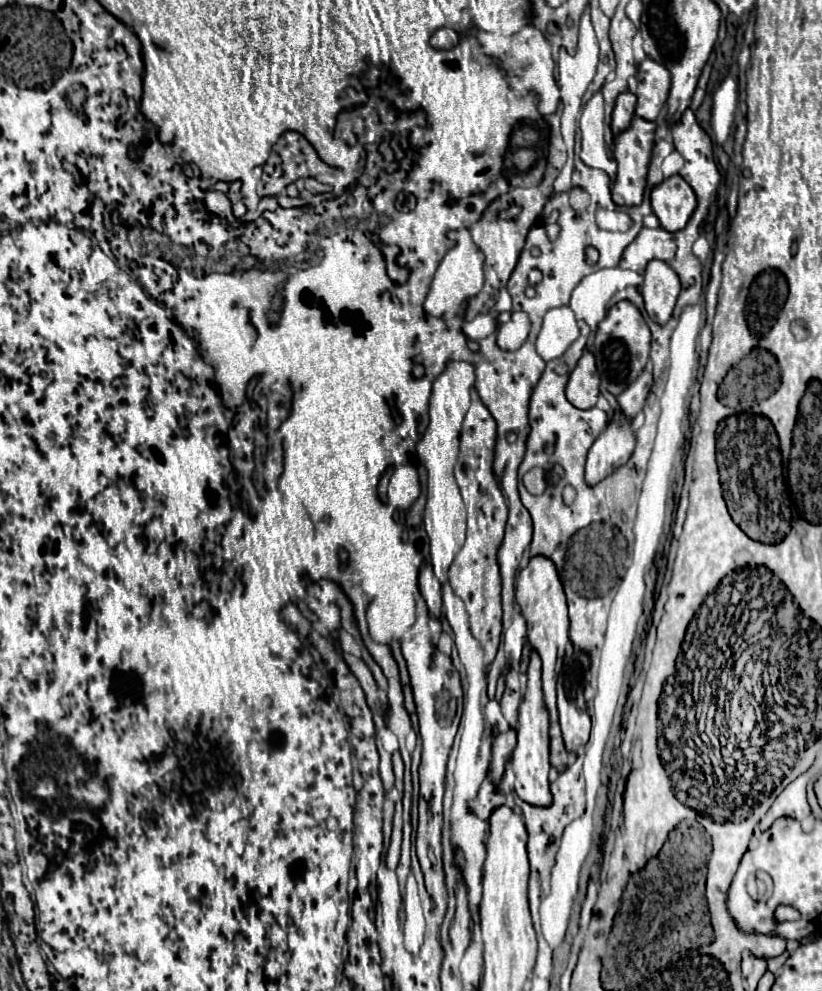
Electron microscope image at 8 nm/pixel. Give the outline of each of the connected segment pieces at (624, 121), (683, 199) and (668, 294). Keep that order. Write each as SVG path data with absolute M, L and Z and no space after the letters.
M623 92L619 94L619 98L615 100L615 110L613 110L613 122L611 122L611 128L613 128L613 134L621 134L623 130L627 130L627 126L631 124L633 120L633 112L635 112L635 94L631 92Z
M679 176L663 180L651 192L651 208L667 232L681 230L695 210L695 194Z
M649 262L645 270L645 282L641 296L645 300L645 310L649 318L657 324L667 324L673 314L673 306L679 296L679 276L665 262Z

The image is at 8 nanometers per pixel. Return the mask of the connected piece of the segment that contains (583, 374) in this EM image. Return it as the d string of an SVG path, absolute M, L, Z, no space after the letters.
M585 350L579 358L575 370L571 372L569 384L567 384L567 400L573 406L579 406L581 410L591 408L597 404L599 396L599 372L595 366L593 352Z

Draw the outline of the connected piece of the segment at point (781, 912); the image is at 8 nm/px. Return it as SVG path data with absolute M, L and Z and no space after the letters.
M779 906L775 911L775 919L779 922L800 919L800 913L791 906Z

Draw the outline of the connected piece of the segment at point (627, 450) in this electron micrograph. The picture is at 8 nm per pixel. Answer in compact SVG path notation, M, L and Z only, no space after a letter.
M615 414L611 424L603 430L603 434L595 440L589 450L585 480L589 486L605 480L613 470L623 466L635 448L635 436L631 430L631 422L623 422L623 414Z

